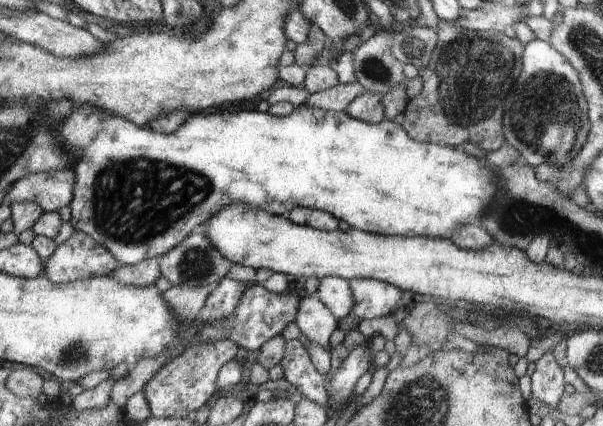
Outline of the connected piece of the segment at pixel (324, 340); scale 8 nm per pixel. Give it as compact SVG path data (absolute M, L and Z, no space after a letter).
M315 295L302 296L293 321L302 334L323 348L330 348L330 335L339 327L337 317Z

